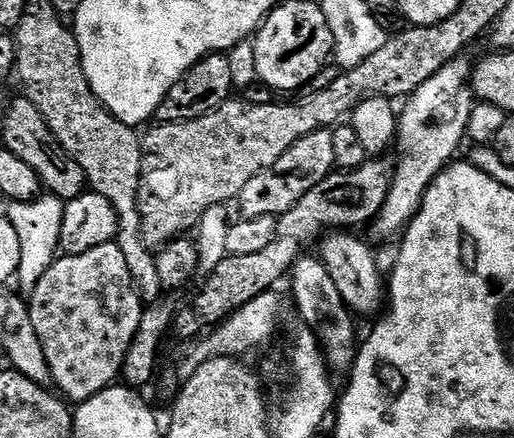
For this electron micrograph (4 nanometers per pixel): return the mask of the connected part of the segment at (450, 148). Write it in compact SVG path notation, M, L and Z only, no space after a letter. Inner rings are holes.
M461 54L446 63L407 97L404 108L399 111L396 150L398 148L401 153L400 158L398 164L396 160L388 198L368 228L379 244L390 241L388 239L395 235L396 238L414 220L427 187L455 159L454 154L466 140L468 118L476 103L469 85L473 63L467 58L467 55Z

